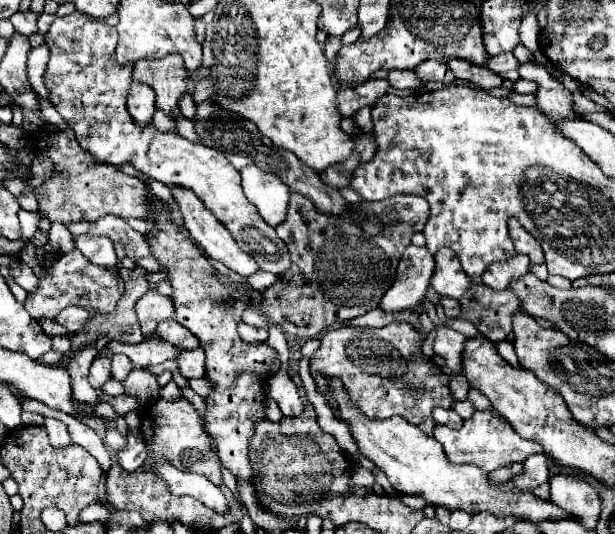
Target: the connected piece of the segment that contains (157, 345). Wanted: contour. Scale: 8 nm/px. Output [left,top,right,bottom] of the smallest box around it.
[110,339,180,367]

